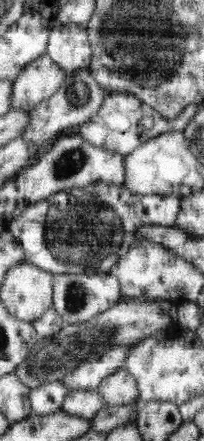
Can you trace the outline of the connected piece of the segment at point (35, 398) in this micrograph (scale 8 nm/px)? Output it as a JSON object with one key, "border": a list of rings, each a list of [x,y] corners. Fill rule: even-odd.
{"border":[[[62,381],[34,387],[29,393],[31,413],[39,416],[55,413],[61,409],[69,392],[68,386]]]}

